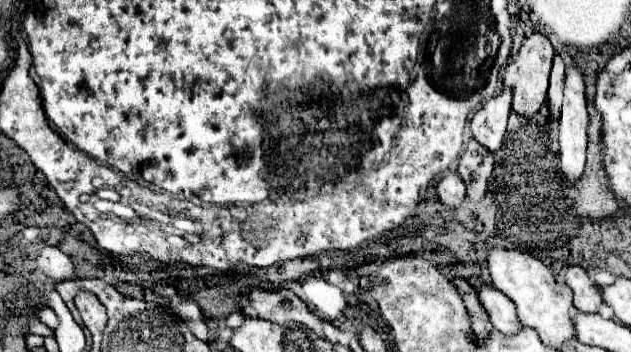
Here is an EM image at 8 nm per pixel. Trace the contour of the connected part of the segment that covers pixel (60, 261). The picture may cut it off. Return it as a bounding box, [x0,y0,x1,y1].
[38,246,74,282]

